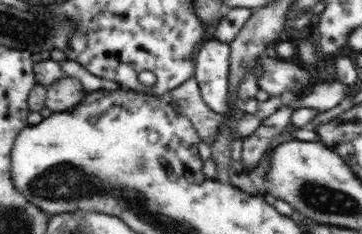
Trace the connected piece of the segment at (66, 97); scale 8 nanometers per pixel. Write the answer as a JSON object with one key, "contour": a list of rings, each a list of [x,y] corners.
{"contour":[[[65,75],[61,79],[47,86],[47,95],[44,106],[53,113],[72,109],[88,93],[80,82],[74,82],[71,77]]]}

